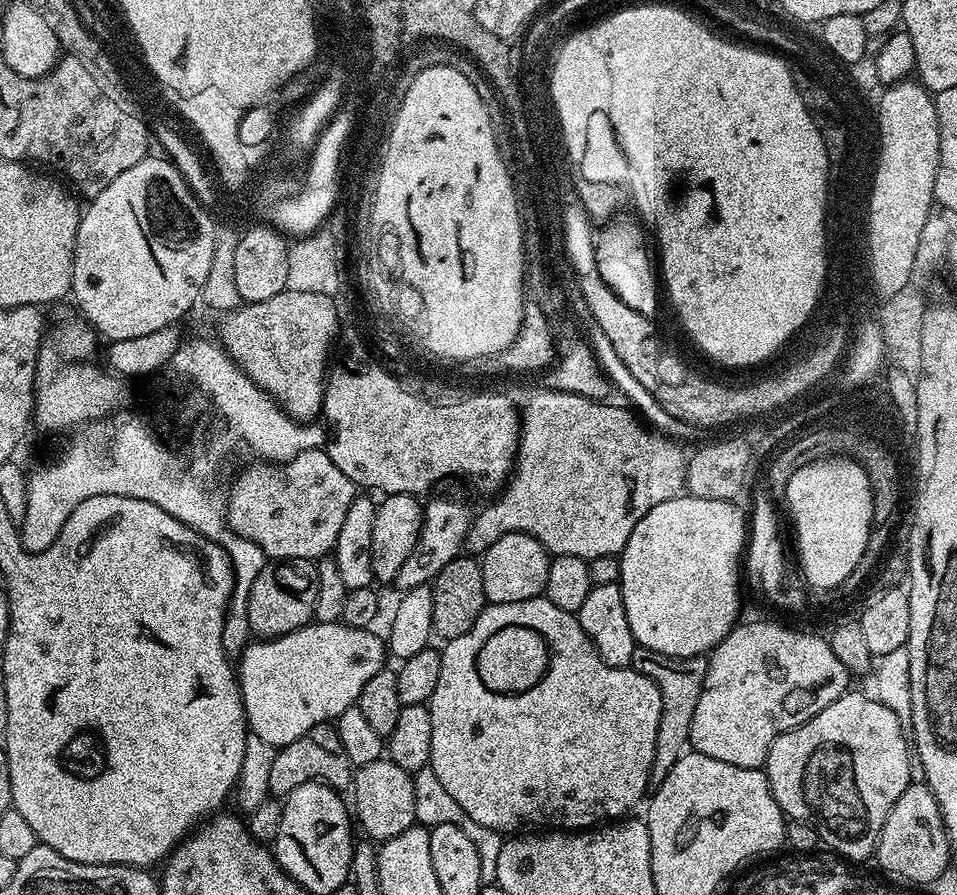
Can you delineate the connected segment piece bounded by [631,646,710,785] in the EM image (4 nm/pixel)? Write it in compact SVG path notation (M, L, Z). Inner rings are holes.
M639 646L632 655L633 670L641 676L650 678L658 686L658 694L662 698L660 721L656 731L656 749L652 755L652 771L650 780L653 785L660 784L670 774L674 762L684 755L690 744L690 726L694 722L694 709L698 706L698 698L702 694L702 686L706 682L706 670L710 667L704 656L667 656L658 650Z

